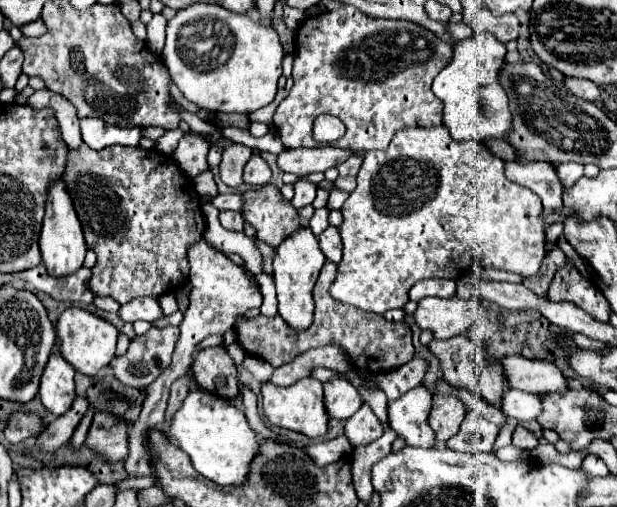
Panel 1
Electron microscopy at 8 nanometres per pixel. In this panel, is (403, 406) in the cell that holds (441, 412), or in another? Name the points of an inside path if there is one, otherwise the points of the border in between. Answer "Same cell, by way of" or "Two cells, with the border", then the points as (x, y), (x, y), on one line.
Two cells, with the border (433, 396), (433, 407), (430, 411), (429, 424), (430, 427), (432, 427), (432, 429), (434, 430), (437, 446)

